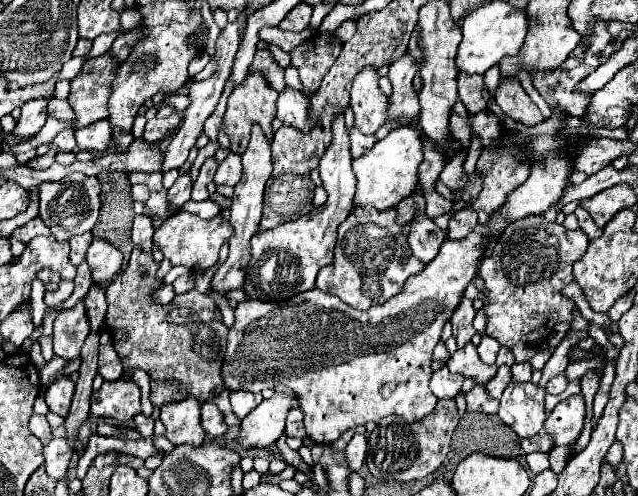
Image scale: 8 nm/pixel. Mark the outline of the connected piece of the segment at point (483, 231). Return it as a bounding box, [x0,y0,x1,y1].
[223,132,595,446]

